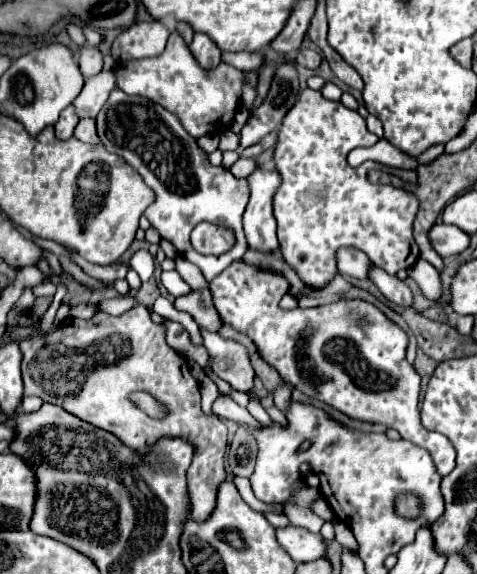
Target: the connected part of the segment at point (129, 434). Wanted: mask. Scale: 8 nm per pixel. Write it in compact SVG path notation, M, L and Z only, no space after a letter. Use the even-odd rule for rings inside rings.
M138 304L136 308L128 310L126 314L112 316L102 311L97 311L91 319L91 324L85 324L82 319L72 319L71 324L60 326L54 332L54 340L46 342L46 336L34 336L20 342L22 348L22 380L24 380L24 394L26 396L38 396L44 402L62 406L70 414L78 416L80 420L98 426L102 430L108 430L110 434L116 434L124 446L132 448L138 458L150 456L150 452L156 450L158 440L162 438L184 438L194 448L192 464L186 472L188 476L188 494L192 502L192 520L204 522L208 520L208 514L216 508L216 490L220 482L226 480L224 470L224 454L226 454L226 426L220 422L216 414L204 414L200 408L200 386L198 382L190 382L190 376L184 376L184 356L172 350L166 344L166 326L154 324L150 318L150 312L146 306ZM120 336L122 346L106 346L108 338ZM134 392L146 392L156 398L156 402L166 406L164 418L150 418L144 414L132 400L130 394Z

